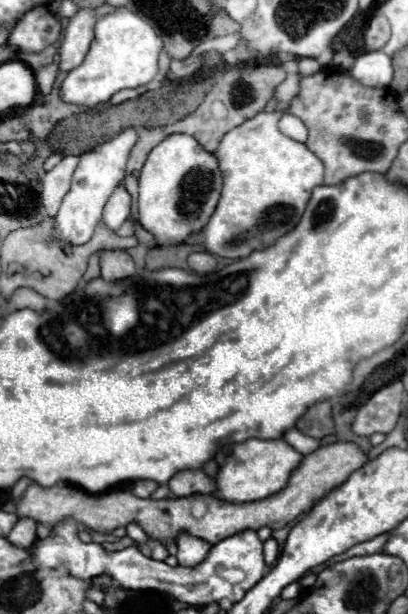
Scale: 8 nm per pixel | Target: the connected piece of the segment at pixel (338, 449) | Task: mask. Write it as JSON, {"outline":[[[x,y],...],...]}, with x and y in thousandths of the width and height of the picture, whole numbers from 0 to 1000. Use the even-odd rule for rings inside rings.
{"outline":[[[824,718],[799,728],[775,731],[765,741],[750,741],[735,761],[716,770],[711,787],[686,803],[618,819],[559,819],[525,806],[466,806],[466,809],[412,809],[412,813],[348,813],[333,809],[319,800],[260,800],[245,806],[221,806],[191,793],[172,793],[162,787],[142,787],[132,793],[98,793],[78,787],[59,809],[39,819],[44,842],[74,842],[83,849],[98,849],[108,855],[137,858],[137,852],[152,852],[157,845],[176,842],[191,855],[206,855],[221,865],[235,868],[275,868],[289,858],[309,858],[314,852],[338,852],[358,871],[377,881],[392,881],[402,891],[412,891],[417,881],[431,881],[441,868],[461,868],[471,875],[500,878],[510,884],[534,884],[554,875],[583,871],[593,865],[632,865],[637,858],[662,858],[667,865],[701,858],[716,852],[730,839],[755,836],[775,816],[799,809],[814,796],[833,793],[868,767],[892,761],[907,744],[887,735],[877,721],[863,718]],[[475,822],[490,826],[490,836],[475,832]]]}

